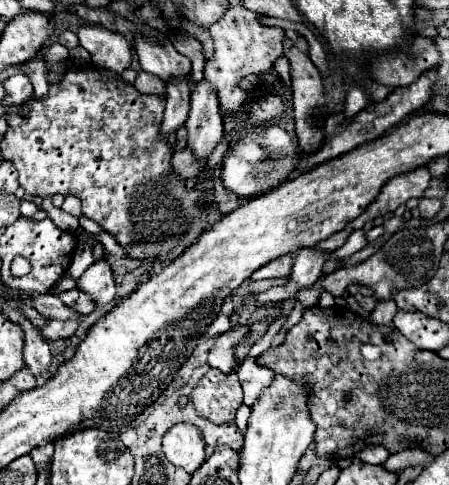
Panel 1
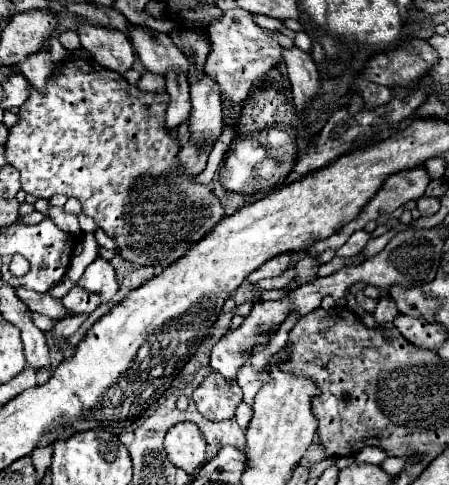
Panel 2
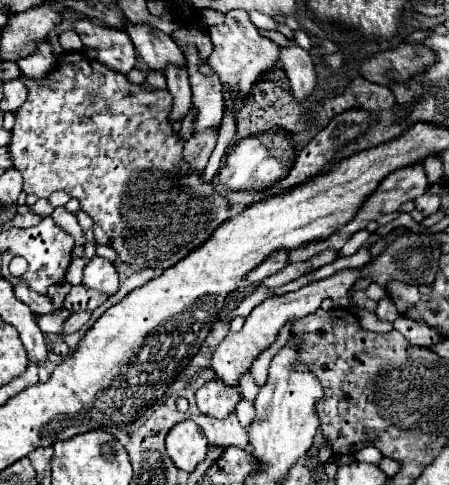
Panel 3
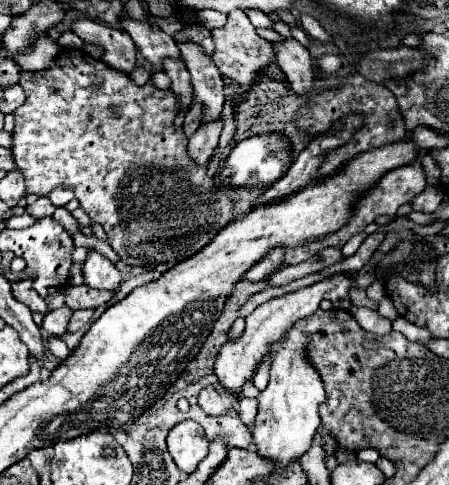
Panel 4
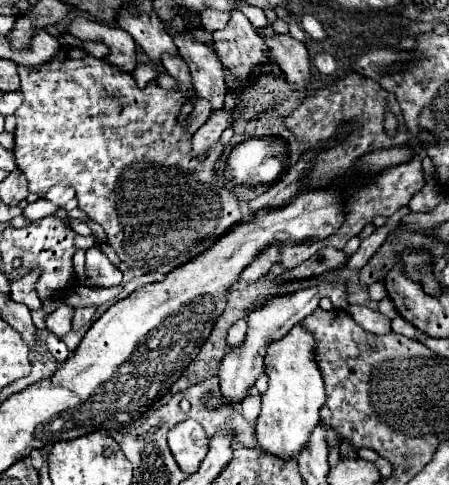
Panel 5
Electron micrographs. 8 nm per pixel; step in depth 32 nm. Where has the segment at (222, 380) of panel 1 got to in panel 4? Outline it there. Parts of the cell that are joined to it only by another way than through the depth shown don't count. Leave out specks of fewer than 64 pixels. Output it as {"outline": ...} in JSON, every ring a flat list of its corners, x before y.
{"outline":[[208,386,204,388,204,392,200,392,200,408,208,414,220,414,220,412,226,412,234,402,238,402,236,396,232,394,226,394,220,386]]}

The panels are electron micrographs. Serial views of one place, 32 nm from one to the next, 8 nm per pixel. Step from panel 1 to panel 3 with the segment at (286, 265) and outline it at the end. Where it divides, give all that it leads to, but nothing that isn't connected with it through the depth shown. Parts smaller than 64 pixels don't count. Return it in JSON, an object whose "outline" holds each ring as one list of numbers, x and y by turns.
{"outline":[[276,250,274,254,270,254,260,266,256,266,254,270,248,272,248,282,260,282,272,274,276,274,278,270,282,270,286,266,286,252,284,250]]}

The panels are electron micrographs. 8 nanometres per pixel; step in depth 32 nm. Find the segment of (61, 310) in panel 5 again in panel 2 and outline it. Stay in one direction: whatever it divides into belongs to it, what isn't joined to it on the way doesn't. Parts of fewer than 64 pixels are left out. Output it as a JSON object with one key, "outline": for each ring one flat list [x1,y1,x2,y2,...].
{"outline":[[30,312,30,314,32,314,34,324,36,324,36,326,38,326,42,332,50,332,50,330,56,326,56,320,48,318,48,316,36,314,36,312]]}

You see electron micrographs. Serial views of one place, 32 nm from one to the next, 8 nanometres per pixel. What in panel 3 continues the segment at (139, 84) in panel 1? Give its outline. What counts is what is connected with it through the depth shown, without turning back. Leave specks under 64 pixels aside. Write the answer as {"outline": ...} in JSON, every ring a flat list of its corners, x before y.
{"outline":[[148,72,148,82,146,82,150,88,156,88,156,90,167,88,167,79,164,76,164,72]]}

